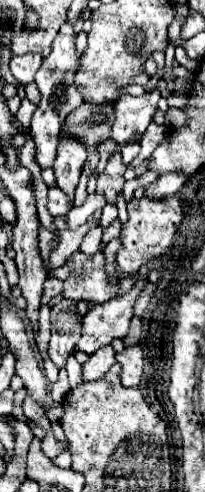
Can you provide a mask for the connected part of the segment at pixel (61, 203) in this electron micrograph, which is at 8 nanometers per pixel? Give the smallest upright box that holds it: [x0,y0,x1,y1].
[47,188,73,216]

